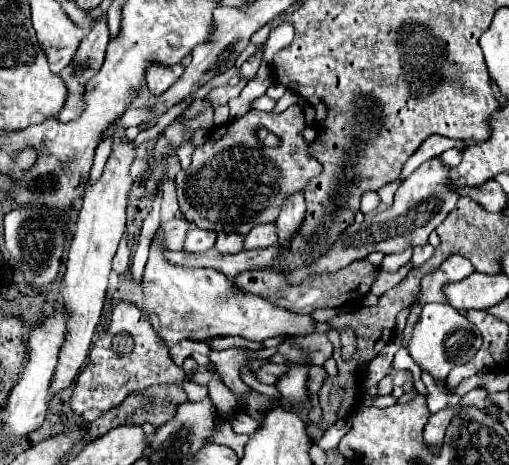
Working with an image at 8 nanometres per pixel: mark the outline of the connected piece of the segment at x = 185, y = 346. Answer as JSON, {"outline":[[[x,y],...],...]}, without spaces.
{"outline":[[[183,339],[170,348],[170,355],[176,365],[182,366],[184,360],[187,357],[190,357],[193,352],[202,354],[202,352],[204,353],[209,351],[210,348],[208,348],[207,343],[204,341],[192,341],[190,339]]]}

